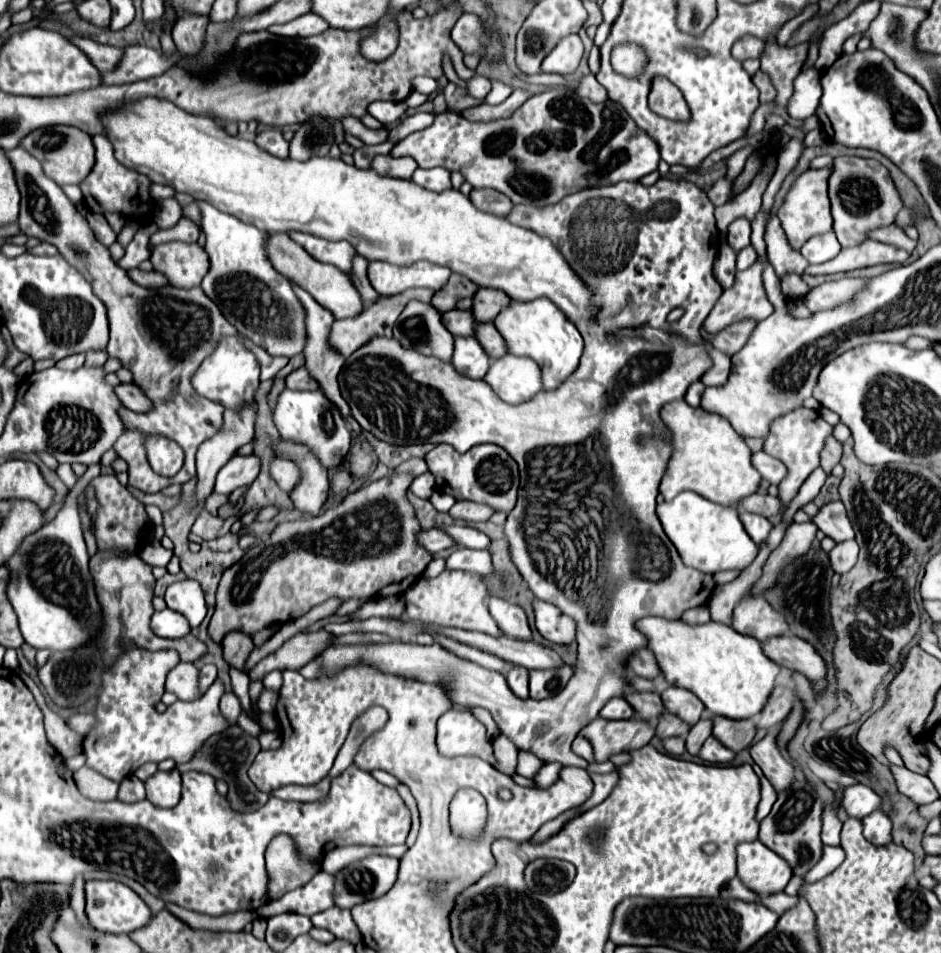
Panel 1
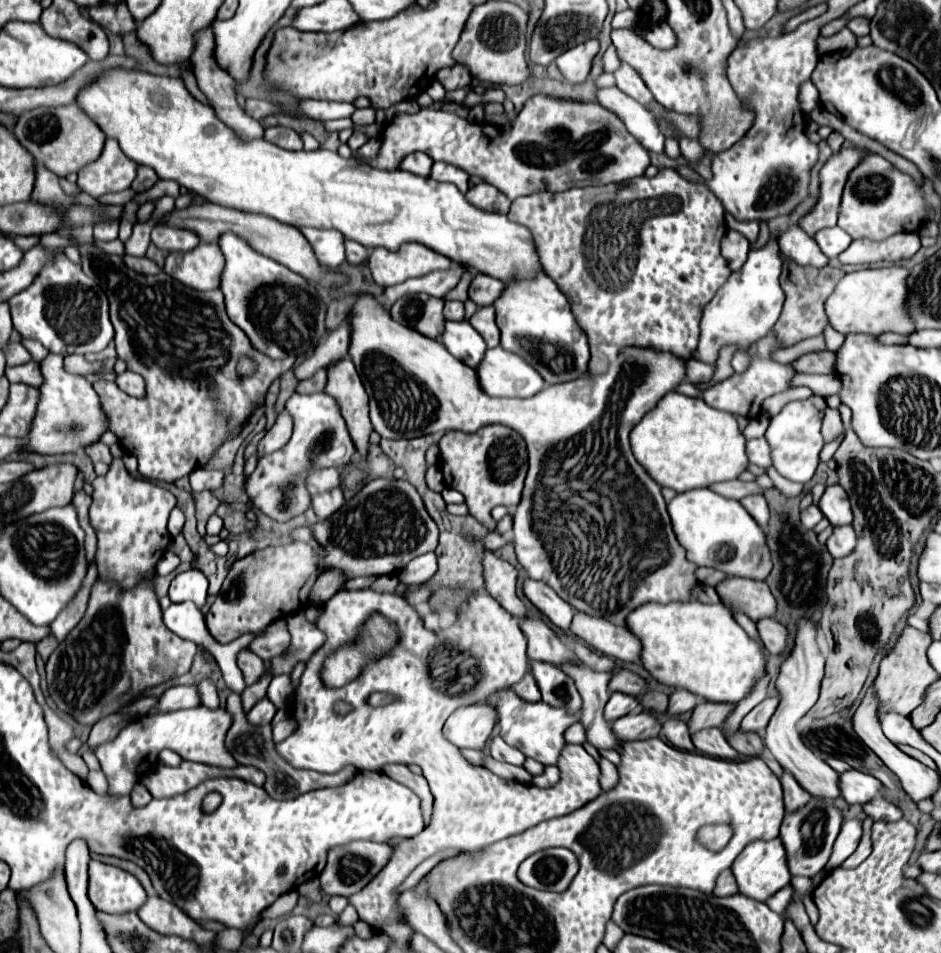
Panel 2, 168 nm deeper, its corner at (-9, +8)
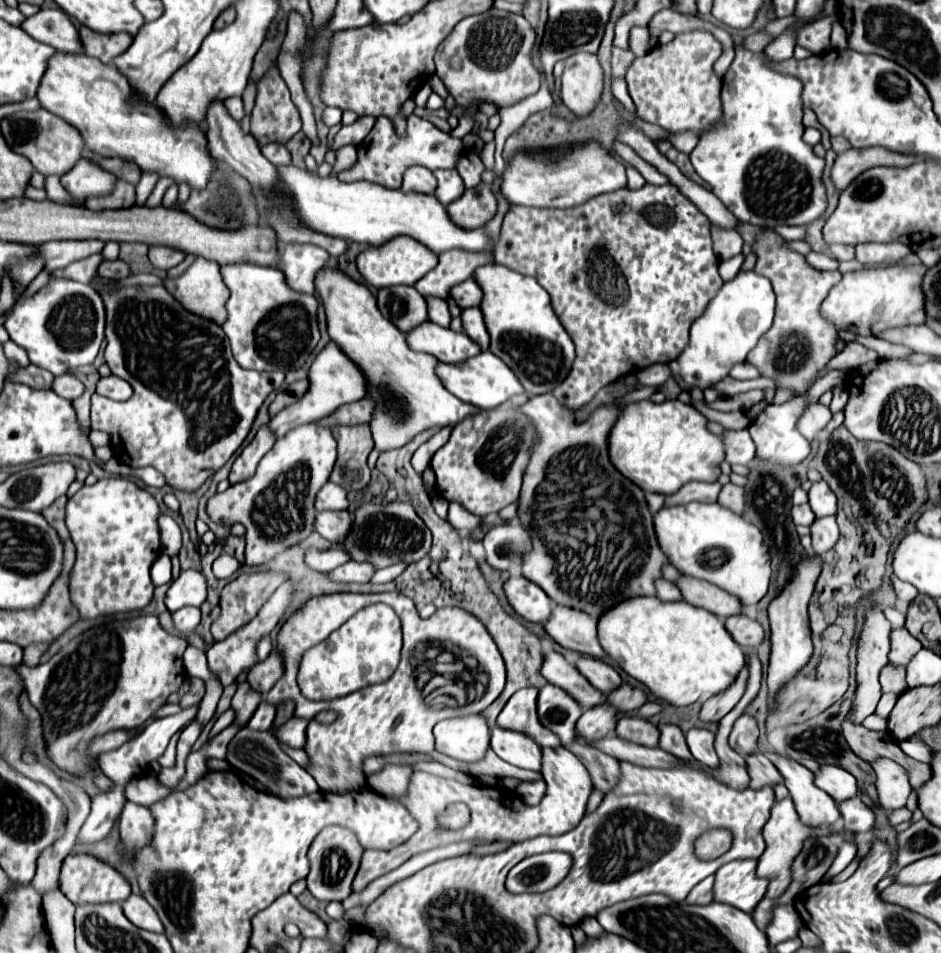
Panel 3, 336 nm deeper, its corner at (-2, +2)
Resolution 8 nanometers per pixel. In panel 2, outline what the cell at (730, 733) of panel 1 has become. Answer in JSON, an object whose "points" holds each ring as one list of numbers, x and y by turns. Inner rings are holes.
{"points":[[740,728,732,734,726,734,726,740,732,744,734,750,738,750,742,756,762,756,764,744,762,738,756,732,742,732]]}

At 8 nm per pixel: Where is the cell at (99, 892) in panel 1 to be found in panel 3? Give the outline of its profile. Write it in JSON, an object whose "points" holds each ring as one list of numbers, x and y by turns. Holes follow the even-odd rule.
{"points":[[71,852,63,860,61,892,73,904,103,904,103,902,123,902,123,900,127,900,129,894,131,894,131,886,121,872,117,872,111,864,99,860,97,856]]}

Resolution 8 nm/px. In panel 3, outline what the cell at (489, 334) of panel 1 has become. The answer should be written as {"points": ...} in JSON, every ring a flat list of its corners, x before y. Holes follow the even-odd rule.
{"points":[[467,308,461,312,461,320,463,320,463,330,469,338,473,338,473,342,477,342,481,346,481,350,489,348,489,334,485,330,485,322,483,322,483,314,479,308]]}

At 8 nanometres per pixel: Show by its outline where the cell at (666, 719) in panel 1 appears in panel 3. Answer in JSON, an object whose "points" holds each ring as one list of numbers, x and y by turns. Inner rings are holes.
{"points":[[623,682,619,688,615,688,611,694,607,694,607,702,623,712,639,710,645,704,645,694,639,688,633,688]]}

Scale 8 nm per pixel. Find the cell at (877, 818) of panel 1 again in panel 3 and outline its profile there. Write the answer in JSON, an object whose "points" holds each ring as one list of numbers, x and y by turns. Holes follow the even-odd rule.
{"points":[[849,798,847,802,839,802,839,810,843,816,843,826,845,830,853,832,853,834,863,834,869,832,875,816,871,812,871,808,867,808,859,798]]}

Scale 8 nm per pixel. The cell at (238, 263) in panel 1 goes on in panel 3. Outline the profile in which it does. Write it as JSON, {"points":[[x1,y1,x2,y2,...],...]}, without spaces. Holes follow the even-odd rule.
{"points":[[231,264,221,266,221,274,231,290,227,300,229,318,223,324,223,330,239,366,259,372,289,372,301,368,319,342,317,300,293,292,285,282,283,272,271,266,259,268,255,264]]}

